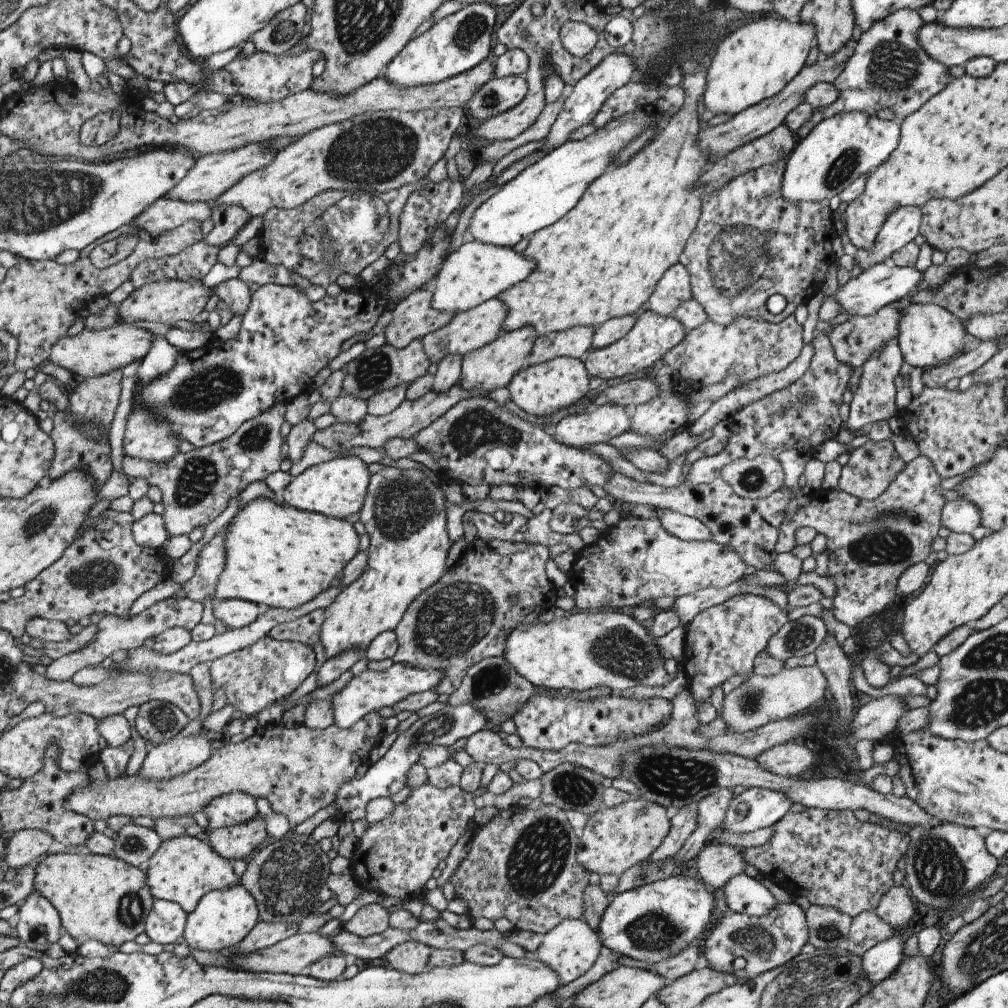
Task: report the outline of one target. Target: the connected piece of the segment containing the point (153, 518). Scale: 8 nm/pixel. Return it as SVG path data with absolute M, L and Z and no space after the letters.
M154 511L135 520L131 529L132 536L140 547L162 549L165 540L169 537L163 515Z

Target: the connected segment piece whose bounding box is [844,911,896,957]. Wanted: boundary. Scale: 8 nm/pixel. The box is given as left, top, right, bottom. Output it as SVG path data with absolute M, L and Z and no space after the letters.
M876 911L863 912L853 917L844 947L862 957L871 946L889 939L895 932L896 929L884 922Z

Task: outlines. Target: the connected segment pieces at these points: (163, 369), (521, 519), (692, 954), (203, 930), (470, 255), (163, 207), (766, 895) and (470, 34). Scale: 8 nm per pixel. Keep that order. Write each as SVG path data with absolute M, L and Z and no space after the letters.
M156 335L152 339L148 354L145 354L140 364L136 389L167 373L175 366L178 355L177 348L174 348L163 336Z
M468 511L462 517L462 522L474 522L476 526L477 536L487 543L494 538L502 540L513 540L514 534L527 524L529 518L514 513L512 521L507 525L506 523L498 522L494 519L494 515L488 513L481 513L480 511Z
M688 946L688 948L683 948L679 953L670 955L666 960L661 960L657 963L649 963L624 955L619 956L617 963L619 965L624 965L625 967L634 967L635 969L652 971L661 977L664 977L666 982L671 983L681 976L694 971L696 960L698 960L701 953L700 949Z
M238 883L224 890L207 892L200 898L197 907L187 915L183 937L191 950L222 951L239 945L258 921L259 910L256 899L242 883Z
M466 239L456 251L450 252L443 267L431 284L433 299L431 305L439 311L459 313L491 298L522 282L536 268L535 260L530 260L513 247L503 247L481 243L476 239Z
M162 197L141 212L132 222L153 237L174 230L188 221L200 221L211 218L211 204L202 201L186 202L180 199Z
M743 872L728 880L723 888L728 910L737 913L764 916L777 903L762 880Z
M491 2L466 5L412 39L385 68L384 77L399 87L408 88L434 84L467 72L490 56L494 22L496 7Z

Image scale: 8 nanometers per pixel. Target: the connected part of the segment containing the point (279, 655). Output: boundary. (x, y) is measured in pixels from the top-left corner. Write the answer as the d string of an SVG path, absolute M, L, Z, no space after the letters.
M268 634L246 648L213 660L209 663L209 671L215 690L220 688L226 690L227 702L235 706L237 715L256 717L266 707L282 702L290 696L308 678L308 675L315 669L315 664L315 652L312 647L294 641L277 641Z

